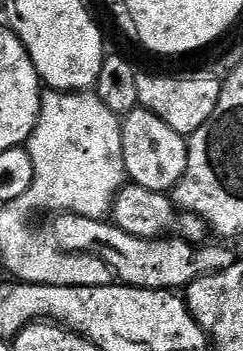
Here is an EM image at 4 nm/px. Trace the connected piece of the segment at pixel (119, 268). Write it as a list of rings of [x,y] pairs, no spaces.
[[[80,218],[75,222],[75,233],[69,237],[70,249],[75,252],[90,252],[96,258],[103,259],[105,265],[111,267],[114,277],[128,286],[175,292],[188,287],[199,278],[199,268],[195,268],[193,264],[196,247],[192,243],[178,236],[138,238],[126,234],[114,224],[106,226],[107,224],[103,220]]]

